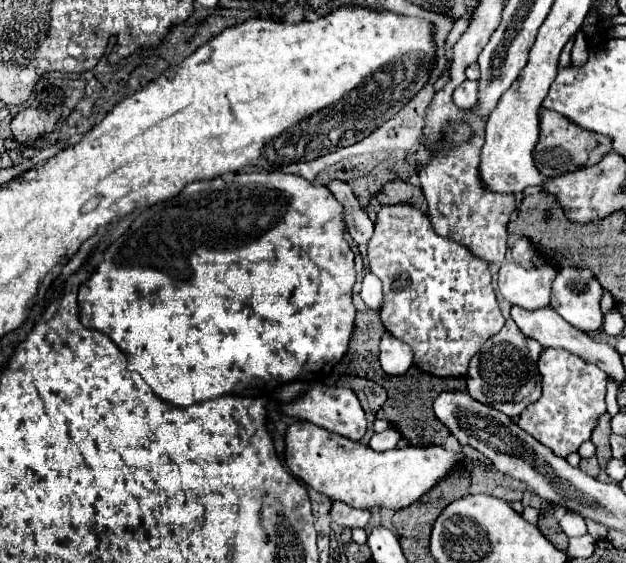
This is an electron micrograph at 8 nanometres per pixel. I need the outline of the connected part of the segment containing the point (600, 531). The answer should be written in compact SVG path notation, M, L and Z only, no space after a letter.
M584 520L586 522L586 528L588 528L588 534L594 538L594 540L604 540L606 538L606 534L608 534L608 530L606 530L606 526L600 526L600 522L594 522L594 520Z

